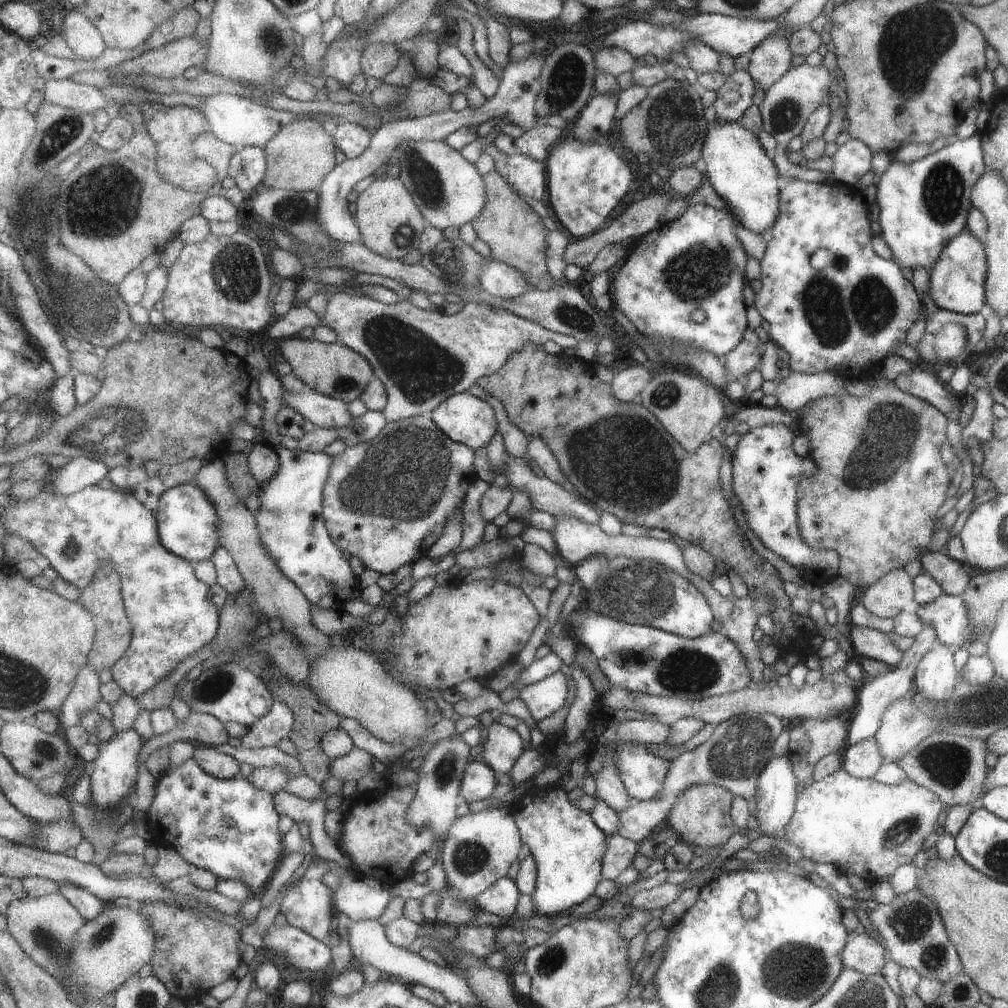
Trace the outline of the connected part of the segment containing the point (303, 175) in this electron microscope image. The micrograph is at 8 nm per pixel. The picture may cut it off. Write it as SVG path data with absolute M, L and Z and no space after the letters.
M316 119L290 120L265 146L268 169L262 187L318 191L324 178L336 168L334 136L326 124Z

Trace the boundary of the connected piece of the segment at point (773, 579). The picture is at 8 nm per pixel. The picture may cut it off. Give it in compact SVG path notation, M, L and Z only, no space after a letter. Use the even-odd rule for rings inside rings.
M528 343L512 355L503 369L480 378L477 384L488 395L500 400L510 422L527 438L539 437L548 443L566 478L581 498L597 504L603 513L611 513L625 524L659 529L667 537L678 536L688 543L699 545L714 558L715 564L722 562L726 571L737 570L749 595L767 593L772 596L776 607L769 616L776 631L771 638L779 652L795 653L802 657L802 661L807 655L815 656L815 652L808 648L808 640L813 637L807 630L797 629L792 623L793 612L790 598L782 589L783 580L770 563L760 559L752 550L733 519L728 500L722 495L718 472L727 451L722 441L709 436L693 452L686 451L639 400L625 402L613 395L612 386L597 378L593 363L564 352L548 354L541 345Z

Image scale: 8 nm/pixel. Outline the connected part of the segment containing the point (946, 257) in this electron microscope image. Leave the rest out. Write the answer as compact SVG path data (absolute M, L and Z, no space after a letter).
M967 229L956 234L941 251L929 272L928 293L939 309L962 315L984 311L986 252L984 244Z

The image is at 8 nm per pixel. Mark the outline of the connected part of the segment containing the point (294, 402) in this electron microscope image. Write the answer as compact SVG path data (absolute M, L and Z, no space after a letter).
M281 385L283 389L283 400L285 405L292 406L297 409L307 420L315 423L316 427L324 429L342 429L348 427L352 420L355 418L349 412L349 403L343 402L341 399L336 399L310 389L308 392L302 392L299 394L289 394L287 390Z

